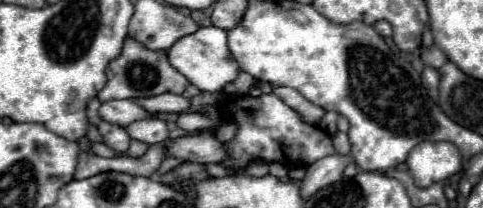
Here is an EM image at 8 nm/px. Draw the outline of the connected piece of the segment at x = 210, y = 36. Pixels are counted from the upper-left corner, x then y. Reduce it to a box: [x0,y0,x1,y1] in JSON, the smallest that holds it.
[168,26,240,92]

